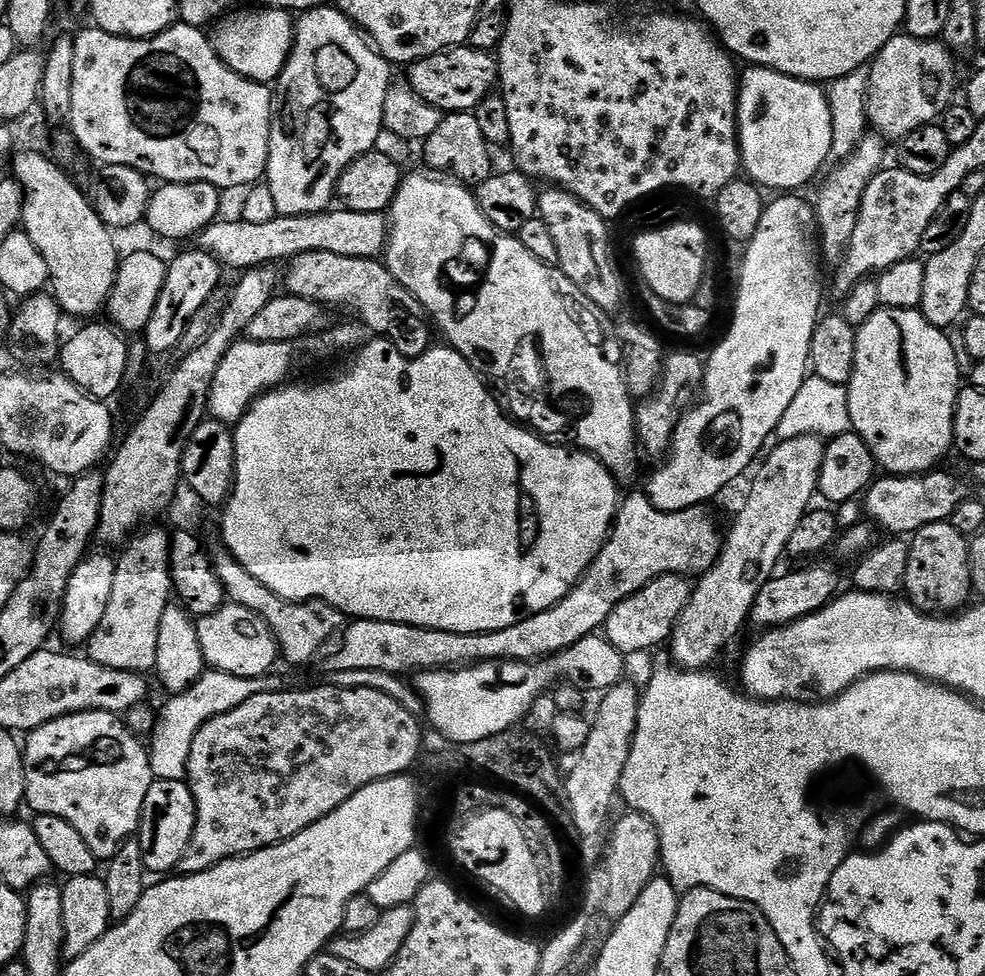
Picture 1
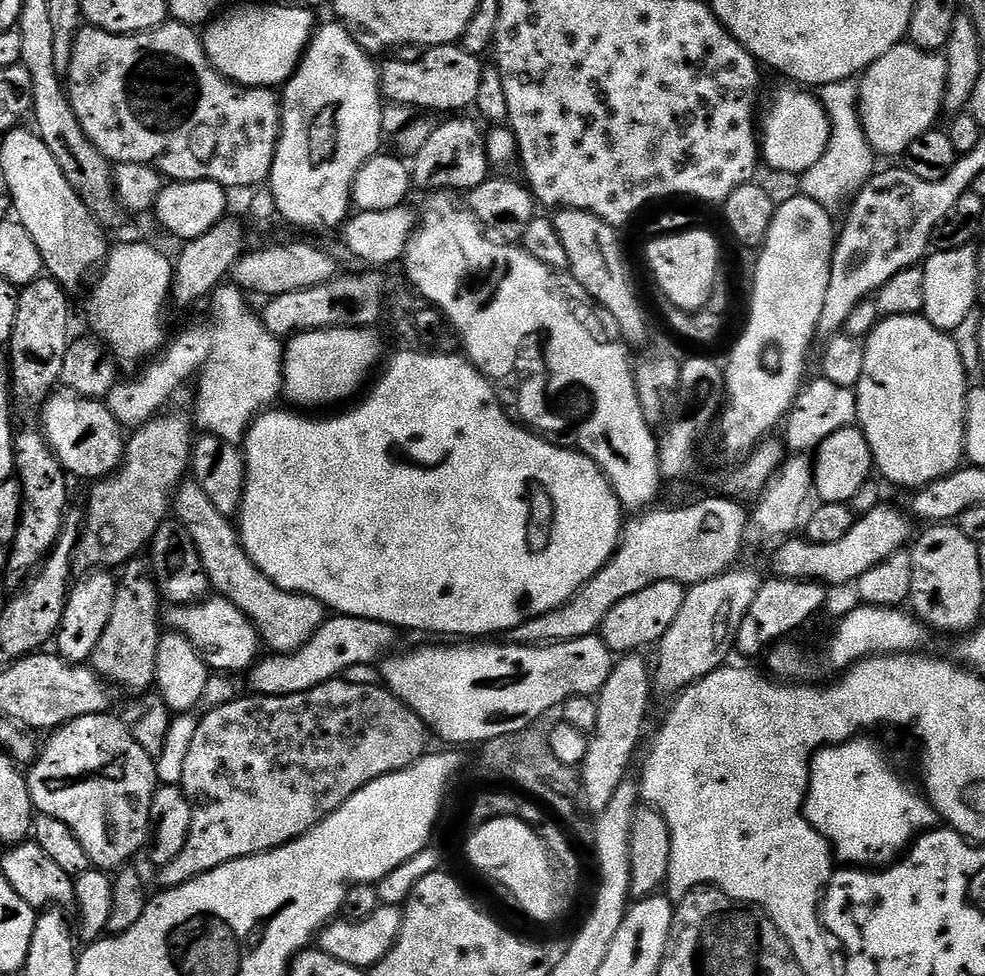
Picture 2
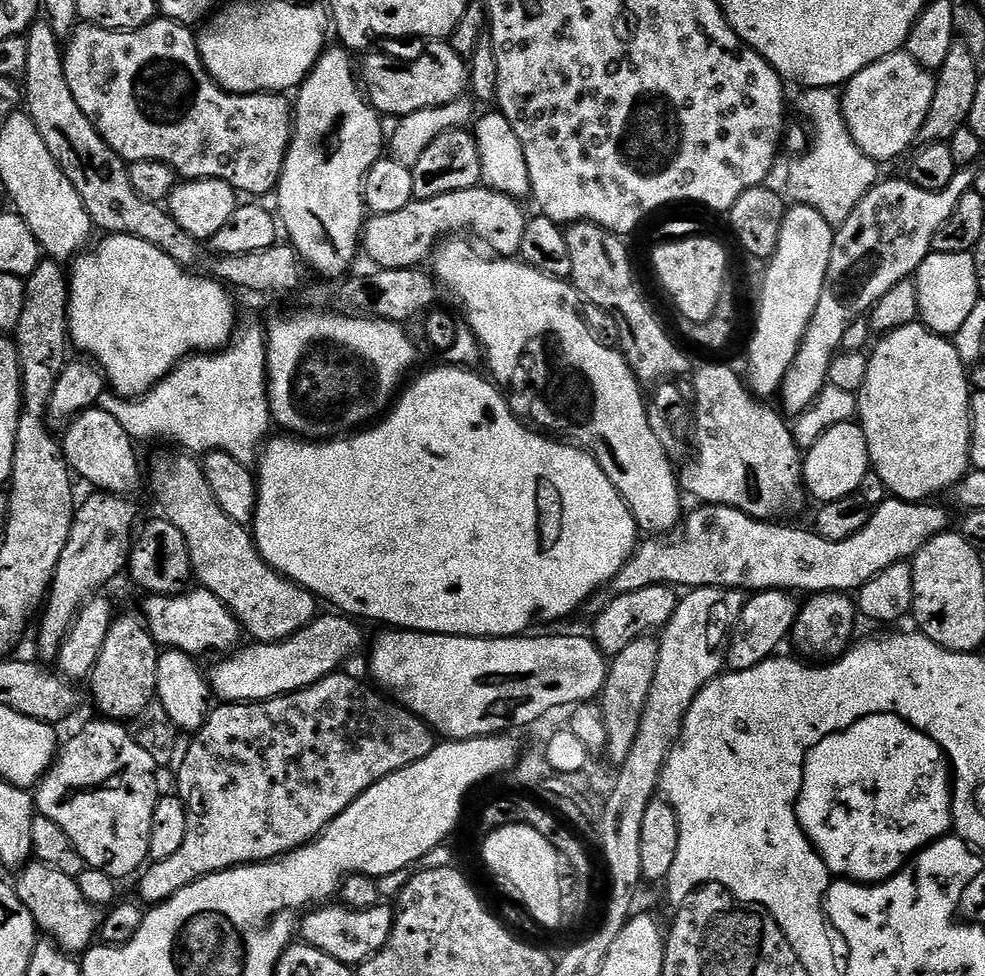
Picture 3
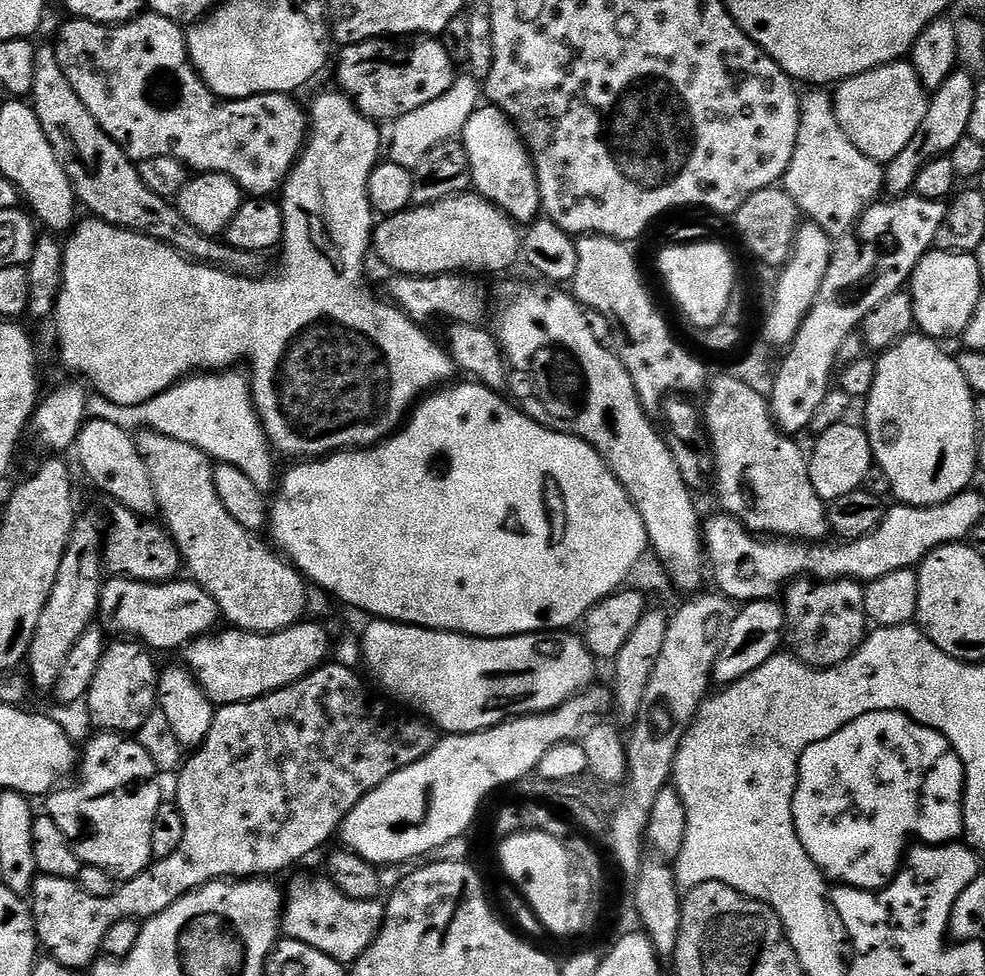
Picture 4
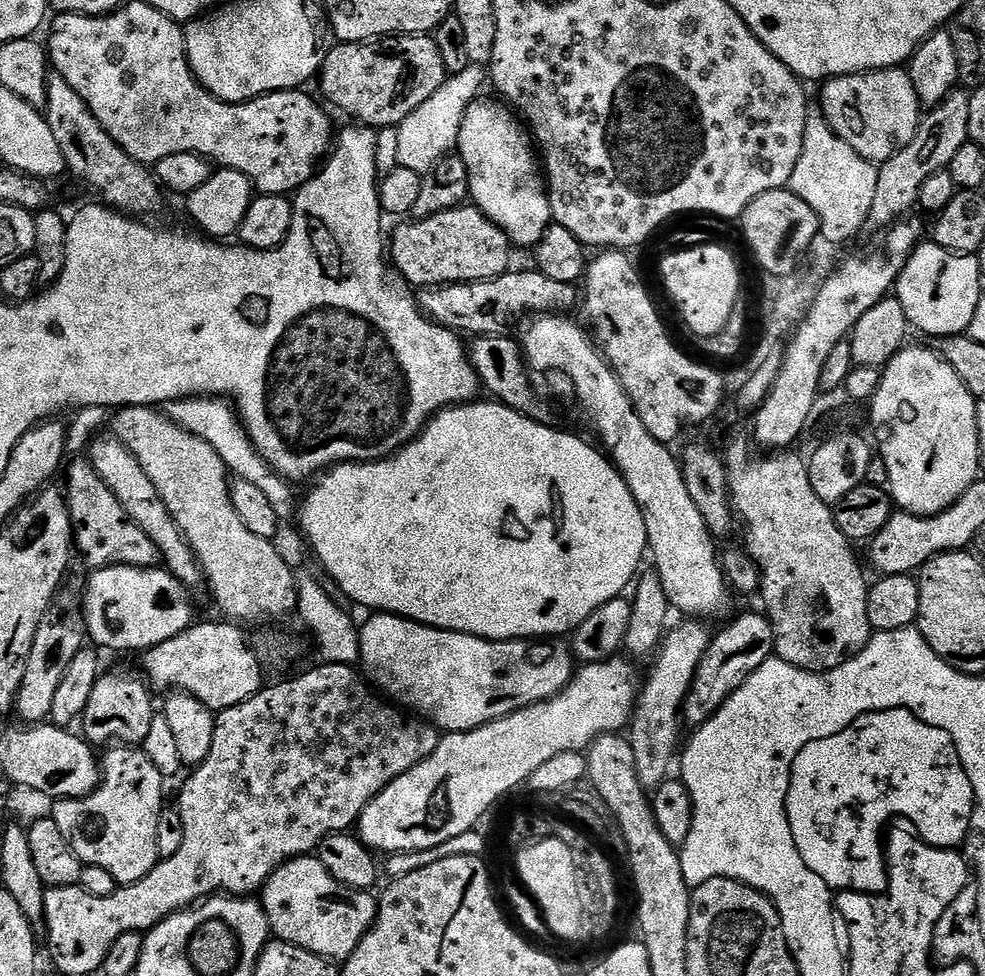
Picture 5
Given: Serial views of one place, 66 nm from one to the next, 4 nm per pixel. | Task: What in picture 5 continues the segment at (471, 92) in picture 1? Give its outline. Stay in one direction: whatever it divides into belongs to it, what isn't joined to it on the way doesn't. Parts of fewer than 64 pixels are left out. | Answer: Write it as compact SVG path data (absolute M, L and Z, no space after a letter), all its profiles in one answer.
M397 34L362 44L337 43L335 47L327 49L324 63L320 65L320 88L334 107L353 116L356 119L353 121L365 128L396 128L418 106L422 106L446 79L442 54L438 54L436 41L428 34Z

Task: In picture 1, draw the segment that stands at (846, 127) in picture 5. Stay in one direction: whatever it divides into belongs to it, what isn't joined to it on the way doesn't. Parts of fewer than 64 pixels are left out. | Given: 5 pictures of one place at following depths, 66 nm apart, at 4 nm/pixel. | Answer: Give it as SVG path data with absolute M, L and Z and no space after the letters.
M897 34L890 42L886 42L886 46L881 52L876 55L875 60L870 65L869 74L869 92L868 92L868 123L879 135L883 136L885 141L899 142L904 139L906 134L910 134L914 130L918 130L922 126L933 123L937 118L943 117L944 113L953 103L952 95L956 92L956 60L951 48L947 44L941 42L939 39L934 40L919 40L907 34Z

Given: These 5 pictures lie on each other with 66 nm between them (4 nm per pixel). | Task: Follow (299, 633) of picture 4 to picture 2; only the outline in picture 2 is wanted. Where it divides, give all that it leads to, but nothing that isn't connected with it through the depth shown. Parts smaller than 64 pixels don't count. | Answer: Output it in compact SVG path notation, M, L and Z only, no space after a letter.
M332 614L299 651L291 656L268 654L268 657L265 655L257 659L246 679L252 683L251 691L261 696L285 696L305 692L319 684L343 677L350 666L383 661L397 647L396 636L397 629L391 624L357 616Z

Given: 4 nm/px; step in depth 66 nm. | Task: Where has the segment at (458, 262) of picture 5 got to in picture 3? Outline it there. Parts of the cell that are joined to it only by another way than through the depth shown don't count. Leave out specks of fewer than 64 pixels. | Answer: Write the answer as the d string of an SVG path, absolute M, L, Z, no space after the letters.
M477 186L470 190L454 190L454 194L442 194L438 198L418 200L413 198L402 210L394 214L373 215L364 225L362 233L362 252L373 260L377 269L381 268L420 268L426 257L445 238L453 234L468 234L472 231L480 240L485 240L500 258L512 258L519 253L522 246L522 234L526 231L529 217L520 209L521 201L514 196L507 196L487 186Z

